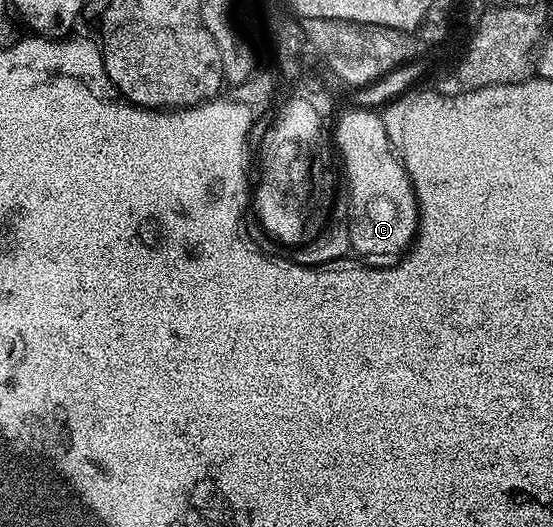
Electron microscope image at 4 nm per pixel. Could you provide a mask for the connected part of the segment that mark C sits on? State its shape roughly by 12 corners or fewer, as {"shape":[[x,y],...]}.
{"shape":[[396,155],[357,156],[359,254],[400,265],[417,195]]}

